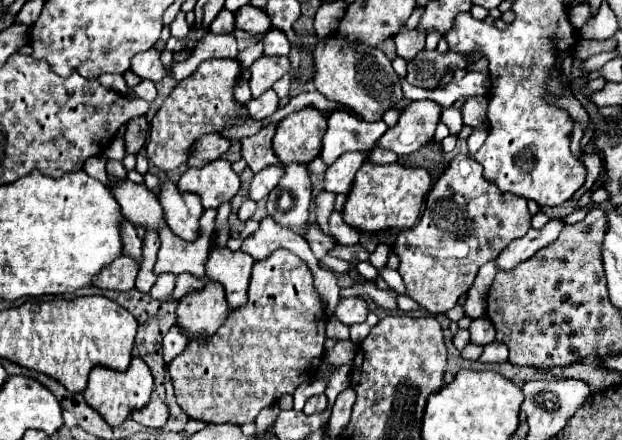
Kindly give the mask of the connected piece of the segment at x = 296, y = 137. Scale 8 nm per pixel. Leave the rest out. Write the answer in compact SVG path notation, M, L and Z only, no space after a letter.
M308 105L284 117L274 135L274 153L282 163L310 163L322 149L326 117Z

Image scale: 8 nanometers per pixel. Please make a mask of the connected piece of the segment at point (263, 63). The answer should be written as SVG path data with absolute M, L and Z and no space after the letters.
M262 55L250 65L250 89L252 97L260 97L266 89L270 89L282 75L290 71L290 59L288 57L268 57Z

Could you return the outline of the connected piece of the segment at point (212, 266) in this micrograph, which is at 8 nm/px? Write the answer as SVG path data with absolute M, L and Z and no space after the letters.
M212 245L206 259L206 271L210 273L210 279L224 285L230 309L244 305L254 263L256 261L244 251L230 251L228 247Z

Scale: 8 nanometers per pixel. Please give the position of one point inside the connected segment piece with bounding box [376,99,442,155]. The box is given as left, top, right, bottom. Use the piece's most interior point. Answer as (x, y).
(418, 121)

